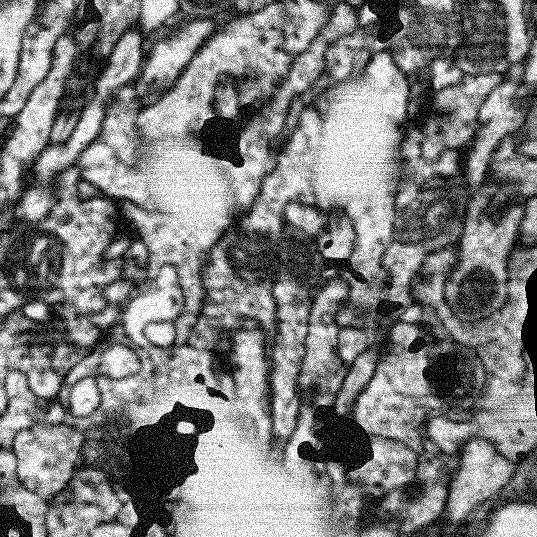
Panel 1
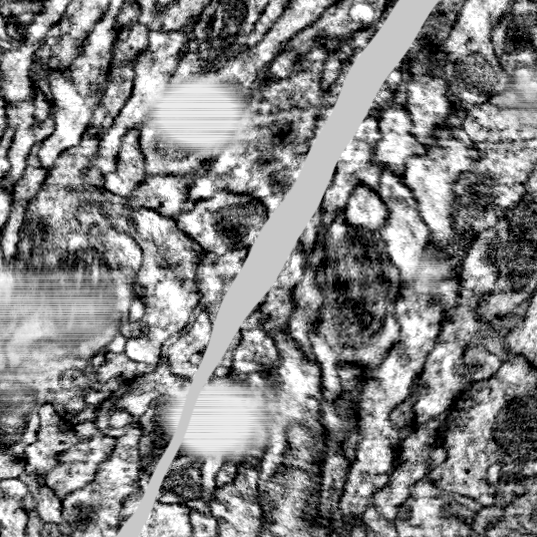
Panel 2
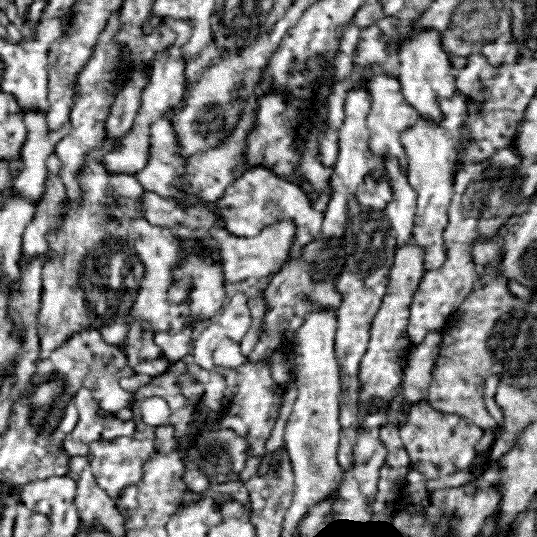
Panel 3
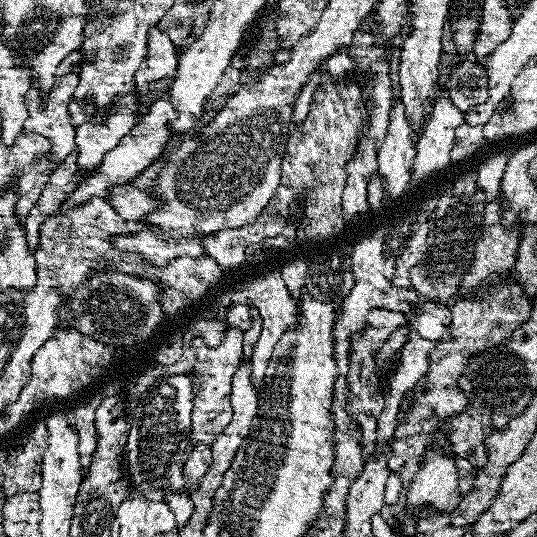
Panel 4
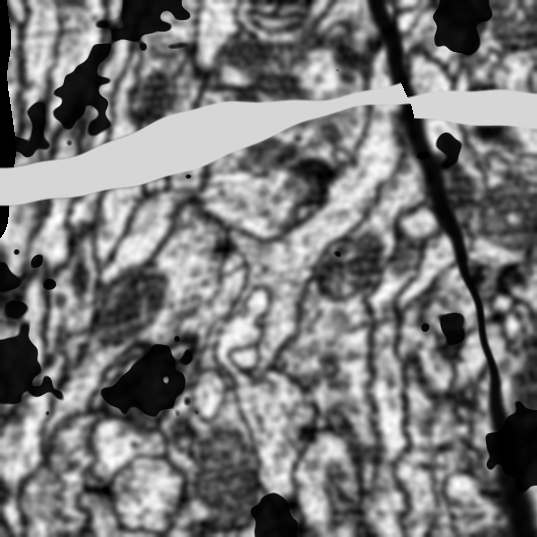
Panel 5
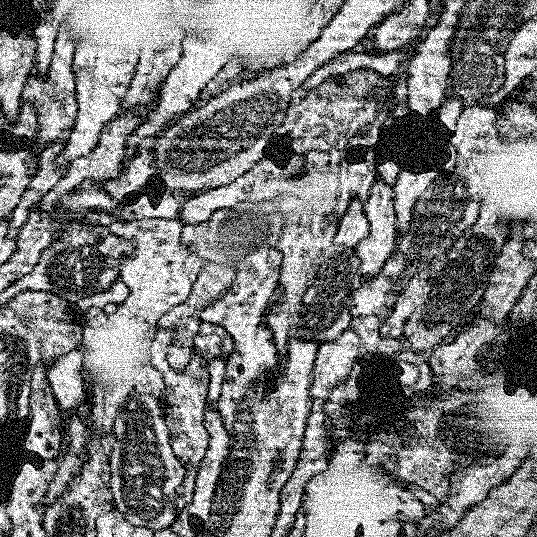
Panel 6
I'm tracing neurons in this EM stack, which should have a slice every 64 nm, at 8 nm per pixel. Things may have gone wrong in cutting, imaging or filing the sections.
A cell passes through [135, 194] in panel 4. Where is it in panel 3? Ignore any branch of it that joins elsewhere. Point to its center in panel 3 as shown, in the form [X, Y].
[167, 163]

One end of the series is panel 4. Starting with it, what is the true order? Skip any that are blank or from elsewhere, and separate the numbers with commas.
4, 6, 2, 3, 1, 5

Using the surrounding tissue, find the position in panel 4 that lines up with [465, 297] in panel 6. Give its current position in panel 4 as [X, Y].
[470, 242]

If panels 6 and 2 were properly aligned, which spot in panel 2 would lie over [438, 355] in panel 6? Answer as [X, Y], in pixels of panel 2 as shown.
[507, 338]

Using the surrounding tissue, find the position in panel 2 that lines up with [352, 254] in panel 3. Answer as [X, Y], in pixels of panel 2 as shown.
[337, 309]

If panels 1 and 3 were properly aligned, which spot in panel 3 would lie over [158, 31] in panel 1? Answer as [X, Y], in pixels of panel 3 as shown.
[195, 71]

